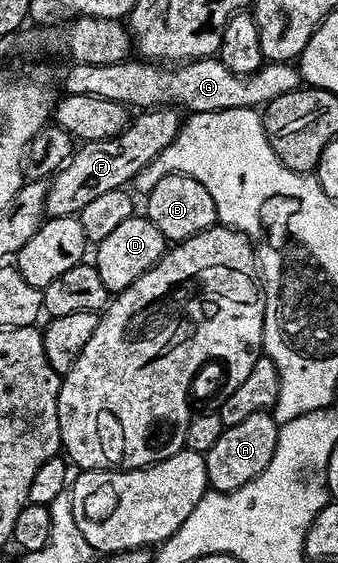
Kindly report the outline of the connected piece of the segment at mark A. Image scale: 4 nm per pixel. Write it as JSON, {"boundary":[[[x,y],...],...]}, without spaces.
{"boundary":[[[270,411],[249,414],[245,422],[224,428],[221,438],[205,453],[207,457],[207,483],[216,492],[232,492],[245,482],[257,478],[270,464],[278,442],[280,421],[271,417]]]}

